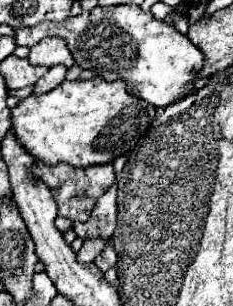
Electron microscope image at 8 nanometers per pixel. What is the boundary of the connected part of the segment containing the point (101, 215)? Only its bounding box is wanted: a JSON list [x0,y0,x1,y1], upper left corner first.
[73,185,117,239]

